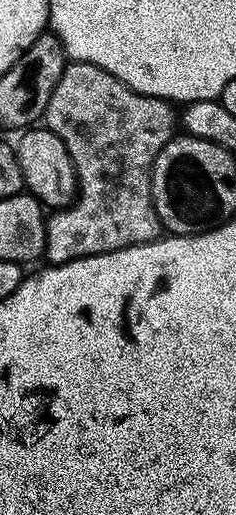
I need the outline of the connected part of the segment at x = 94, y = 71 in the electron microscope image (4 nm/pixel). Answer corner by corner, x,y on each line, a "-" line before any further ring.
67,63
60,74
60,82
56,82
56,88
52,90
52,98
48,98
44,124
52,129
60,142
64,142
72,158
78,175
78,195
70,207
49,213
44,256
51,265
67,264
96,254
108,254
128,246
151,244
159,239
163,227
154,209
152,170
156,154
160,154
162,147
175,135
176,112
173,110
171,101
133,92
128,85
100,66

